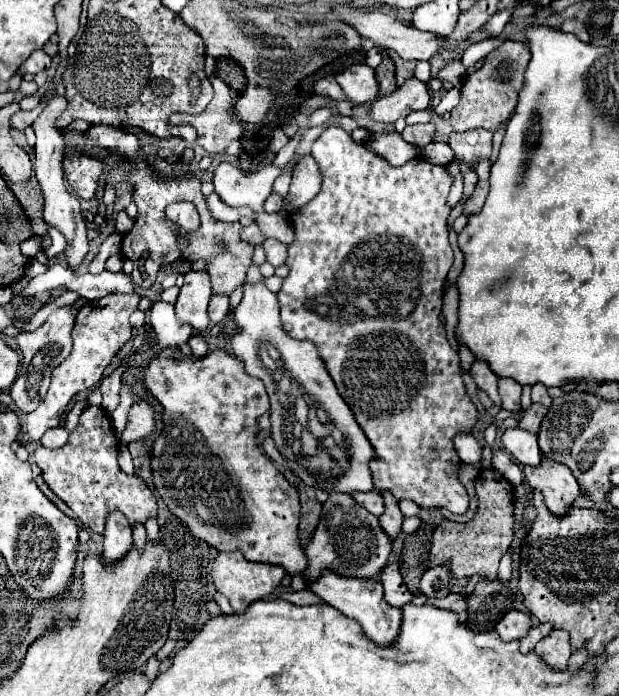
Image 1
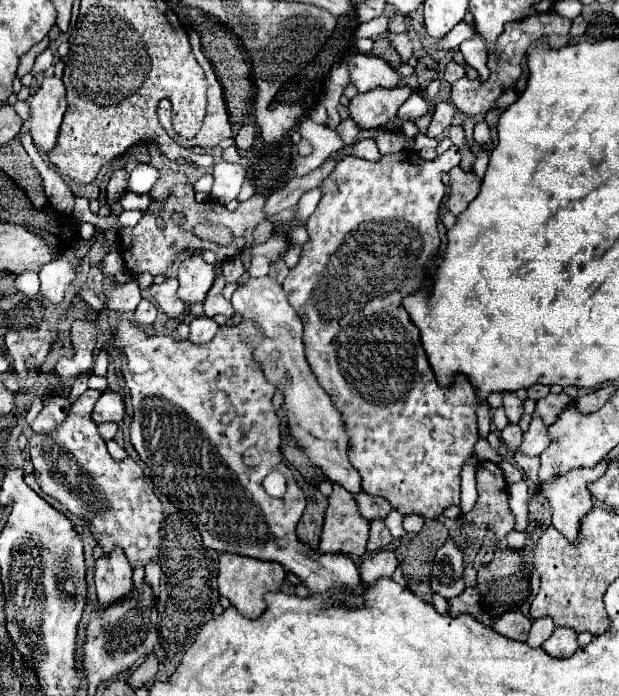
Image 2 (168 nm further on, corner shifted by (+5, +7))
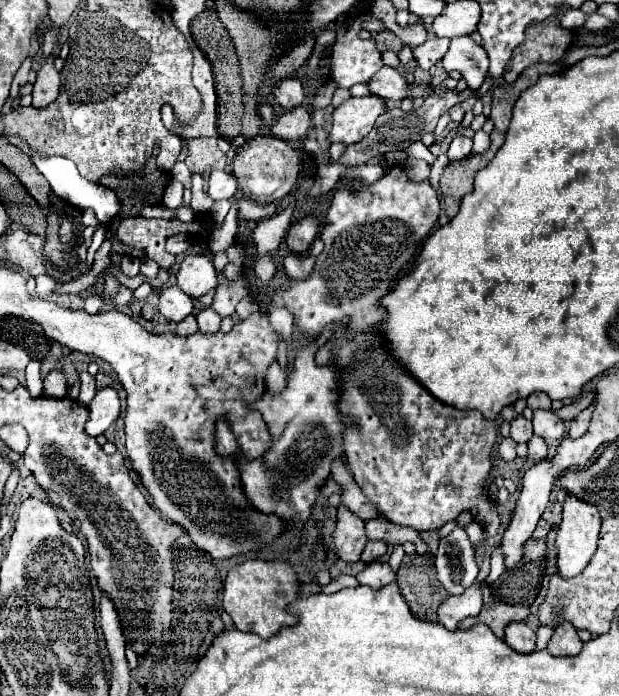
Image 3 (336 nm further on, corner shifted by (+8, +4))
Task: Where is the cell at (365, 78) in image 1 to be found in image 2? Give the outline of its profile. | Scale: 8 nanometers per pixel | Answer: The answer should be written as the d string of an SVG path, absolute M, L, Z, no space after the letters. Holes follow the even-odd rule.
M361 55L349 59L347 63L351 83L357 87L359 93L365 93L375 87L395 87L399 85L399 75L393 71L383 59L373 55Z

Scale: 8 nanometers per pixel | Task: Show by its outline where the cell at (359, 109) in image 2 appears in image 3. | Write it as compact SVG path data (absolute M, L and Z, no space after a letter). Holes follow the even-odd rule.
M374 94L364 98L348 98L332 112L332 128L328 132L330 144L342 142L348 146L360 142L384 110L384 100Z

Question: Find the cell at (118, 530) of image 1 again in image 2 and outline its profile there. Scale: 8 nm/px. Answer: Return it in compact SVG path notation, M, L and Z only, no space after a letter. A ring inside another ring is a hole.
M119 549L103 555L95 563L95 585L99 605L105 607L111 601L119 601L131 593L133 569Z

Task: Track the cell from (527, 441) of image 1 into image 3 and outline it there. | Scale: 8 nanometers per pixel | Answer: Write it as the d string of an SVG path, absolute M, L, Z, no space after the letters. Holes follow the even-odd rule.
M536 410L532 424L534 424L534 434L546 440L558 440L566 432L566 422L560 420L552 410Z

